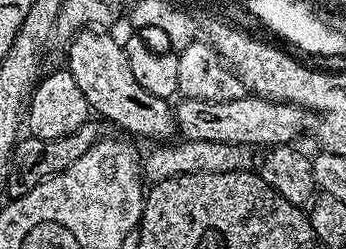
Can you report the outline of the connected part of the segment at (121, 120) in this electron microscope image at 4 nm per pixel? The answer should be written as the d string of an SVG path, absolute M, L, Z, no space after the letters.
M83 29L74 36L75 39L67 47L66 70L71 72L73 81L81 88L81 93L85 93L85 101L92 112L100 115L100 120L108 119L111 123L116 123L123 131L129 131L133 135L144 135L147 139L159 139L155 141L167 141L176 134L175 112L172 104L161 97L153 97L153 93L148 93L146 89L141 89L137 85L137 77L133 77L133 69L129 69L129 57L127 56L124 44L118 43L111 35L102 35L99 29Z

